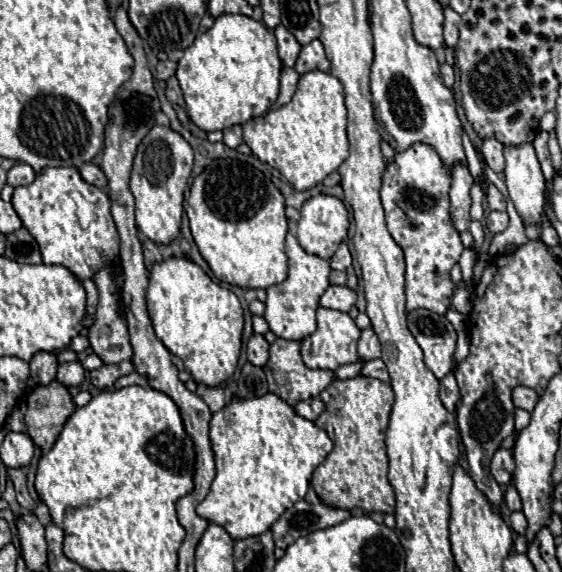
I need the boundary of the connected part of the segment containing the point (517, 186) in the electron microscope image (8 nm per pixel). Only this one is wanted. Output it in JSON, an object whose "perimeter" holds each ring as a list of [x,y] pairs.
{"perimeter":[[[524,143],[524,147],[506,147],[504,157],[504,181],[508,187],[508,195],[518,215],[522,217],[522,223],[542,225],[542,205],[546,187],[534,147],[528,143]]]}

